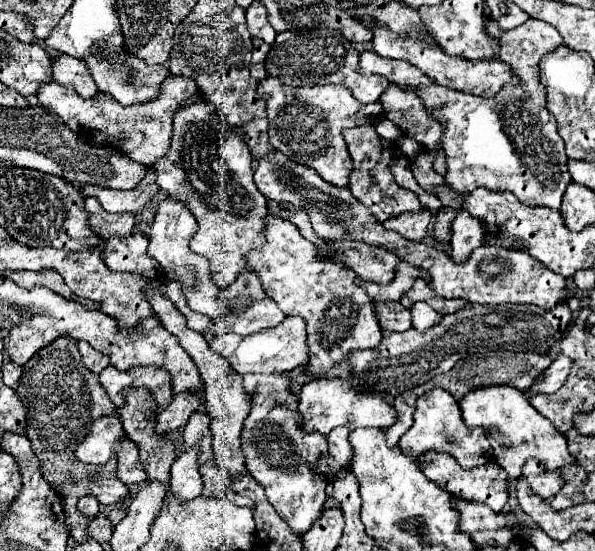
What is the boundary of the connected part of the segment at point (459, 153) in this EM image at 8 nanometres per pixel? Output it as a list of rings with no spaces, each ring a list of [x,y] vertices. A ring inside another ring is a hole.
[[[494,20],[488,22],[488,34],[500,40],[498,58],[512,66],[522,80],[520,86],[504,86],[494,98],[480,98],[440,86],[422,74],[416,66],[404,60],[388,60],[376,52],[360,52],[360,74],[382,74],[388,80],[416,88],[426,106],[444,106],[440,120],[446,128],[442,146],[446,152],[446,184],[458,194],[468,194],[476,188],[488,188],[494,192],[512,192],[522,204],[560,208],[562,194],[572,182],[568,172],[568,158],[564,152],[564,140],[558,136],[556,120],[546,110],[546,88],[540,84],[538,62],[544,54],[562,46],[562,38],[556,28],[542,20],[526,20],[508,32],[500,30]]]

